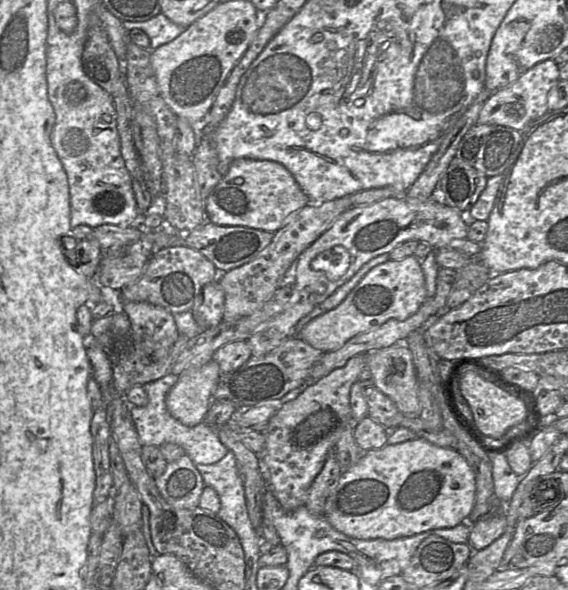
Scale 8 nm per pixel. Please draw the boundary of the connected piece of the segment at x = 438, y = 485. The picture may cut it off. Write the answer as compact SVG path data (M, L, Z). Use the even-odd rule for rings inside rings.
M416 437L402 443L386 444L379 449L364 451L356 464L354 464L348 470L343 471L338 481L331 487L325 502L323 517L327 519L336 530L349 537L363 540L376 538L392 540L396 538L413 536L415 534L437 528L451 528L465 522L474 508L475 496L475 473L471 466L467 463L466 459L456 449L441 447L429 442L423 437Z

